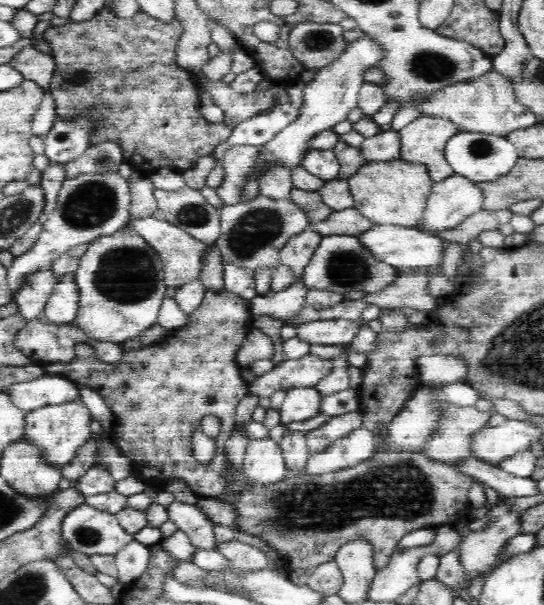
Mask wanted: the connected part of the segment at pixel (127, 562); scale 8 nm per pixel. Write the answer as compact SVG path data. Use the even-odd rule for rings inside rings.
M133 539L119 552L114 554L118 575L115 577L121 583L129 584L139 579L148 567L151 551L146 544Z

